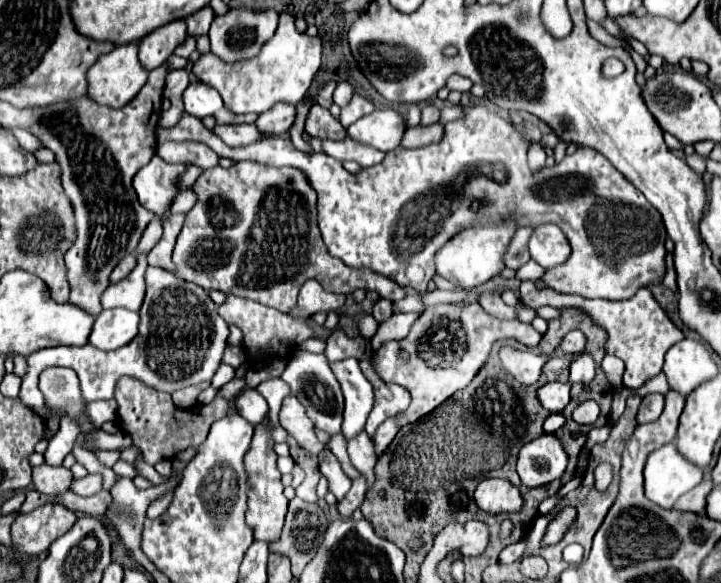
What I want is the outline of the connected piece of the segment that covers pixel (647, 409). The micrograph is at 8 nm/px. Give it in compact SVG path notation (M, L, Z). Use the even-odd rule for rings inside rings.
M663 394L643 396L643 404L639 408L637 422L645 424L645 422L651 422L651 420L657 420L661 416L661 412L663 412L663 406L665 406L665 396Z

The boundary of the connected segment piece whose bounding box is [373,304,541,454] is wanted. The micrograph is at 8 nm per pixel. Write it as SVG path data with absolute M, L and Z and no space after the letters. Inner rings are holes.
M441 304L441 306L429 306L415 322L415 328L409 332L407 338L385 342L379 350L375 350L373 368L377 376L383 382L395 382L407 388L411 394L409 408L385 420L379 426L379 432L375 432L375 442L373 442L375 452L381 454L391 444L391 440L395 438L401 426L419 420L421 416L435 410L441 402L451 398L457 390L465 388L475 378L479 368L487 362L493 342L501 338L515 338L525 346L537 346L541 334L533 330L531 324L523 324L519 320L499 320L487 314L479 304L471 304L465 310L455 310L451 308L451 304ZM447 314L455 314L453 320L449 320L451 316ZM455 324L459 324L461 328L455 328ZM401 348L405 348L411 354L409 362L399 360L397 352Z

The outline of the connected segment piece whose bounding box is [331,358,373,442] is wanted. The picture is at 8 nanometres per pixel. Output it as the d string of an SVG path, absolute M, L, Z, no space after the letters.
M347 358L331 364L335 378L341 384L345 396L343 412L343 436L349 442L365 430L367 416L373 408L373 388L371 382L363 376L357 358Z

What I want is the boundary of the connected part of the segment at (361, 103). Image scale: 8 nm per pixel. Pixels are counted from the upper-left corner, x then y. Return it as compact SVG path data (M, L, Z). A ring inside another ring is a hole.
M355 94L353 100L351 100L351 104L341 110L341 120L339 120L339 122L347 128L347 126L351 126L355 120L371 114L373 110L375 110L375 108L373 108L373 104L371 104L367 98Z

